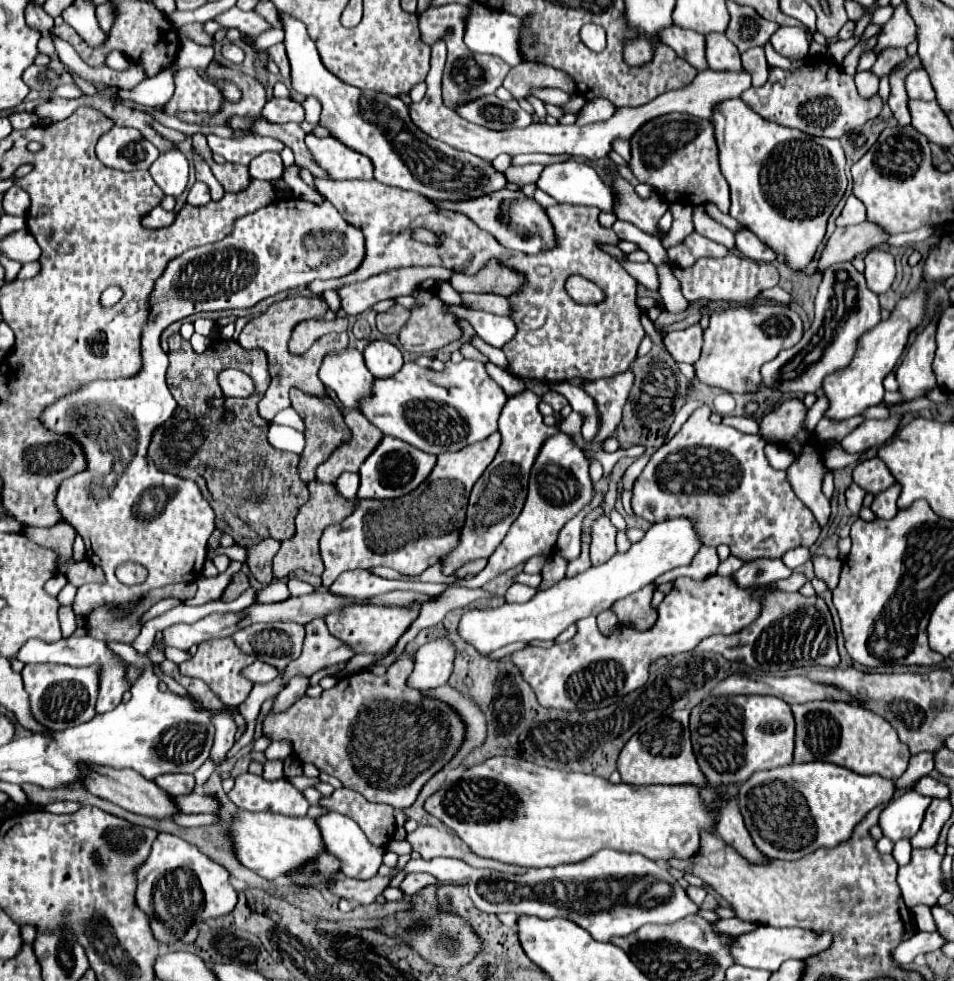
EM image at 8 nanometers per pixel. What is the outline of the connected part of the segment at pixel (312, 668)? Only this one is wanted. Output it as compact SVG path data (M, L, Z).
M313 620L305 626L305 642L303 654L285 668L285 680L291 680L291 674L307 674L313 676L317 670L325 666L333 666L337 662L347 662L355 656L353 648L335 638L323 620Z

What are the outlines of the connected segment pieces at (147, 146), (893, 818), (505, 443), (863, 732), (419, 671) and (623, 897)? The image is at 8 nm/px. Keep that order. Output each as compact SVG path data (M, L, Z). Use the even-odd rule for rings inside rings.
M119 128L113 130L99 140L97 158L109 168L131 172L131 170L149 170L149 166L157 160L159 150L135 128Z
M907 792L899 800L891 800L889 806L881 812L879 820L883 835L894 843L901 838L913 837L923 822L925 810L931 804L931 800L933 798L921 796L917 792Z
M525 390L523 394L507 400L499 418L499 434L501 434L499 452L495 460L487 466L483 476L477 480L477 484L473 486L469 508L467 508L467 520L461 530L461 544L443 562L447 576L453 574L455 568L459 568L469 560L489 558L505 538L511 524L521 514L523 502L527 498L529 470L535 462L535 454L539 454L539 444L543 442L543 438L549 438L549 434L555 434L559 430L557 426L543 424L537 404L539 404L539 396L535 396L531 390Z
M805 702L793 704L793 718L795 718L795 754L793 762L833 762L845 766L859 774L879 774L889 780L897 780L909 764L909 750L899 740L893 726L865 710L861 706L847 706L845 702Z
M437 638L423 644L415 654L415 670L409 678L411 688L437 688L443 686L455 660L455 646L449 638Z
M599 850L597 854L575 864L555 868L529 868L525 874L505 874L489 868L471 868L455 858L409 860L405 872L429 872L441 884L483 884L483 896L473 896L475 900L479 900L483 912L569 918L571 922L585 928L597 942L611 942L615 936L633 934L643 924L673 924L685 916L699 912L699 906L689 900L685 888L669 874L665 864L647 860L641 854L625 854L615 850ZM501 882L513 884L513 898L499 898L497 902L489 900L491 896L503 896Z

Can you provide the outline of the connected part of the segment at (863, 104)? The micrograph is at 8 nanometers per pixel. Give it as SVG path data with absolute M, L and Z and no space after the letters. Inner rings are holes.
M831 60L811 62L811 66L801 72L785 72L781 68L771 68L765 86L751 86L741 94L741 98L769 122L777 122L781 126L797 128L811 136L825 138L841 138L845 132L855 130L865 122L877 118L883 108L879 94L869 100L861 98L857 94L853 76L847 76Z

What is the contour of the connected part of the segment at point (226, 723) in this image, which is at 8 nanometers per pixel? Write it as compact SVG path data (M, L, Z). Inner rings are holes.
M213 712L213 718L215 718L215 744L211 750L211 760L215 762L215 766L219 766L225 762L227 752L235 744L237 724L233 722L229 712Z

